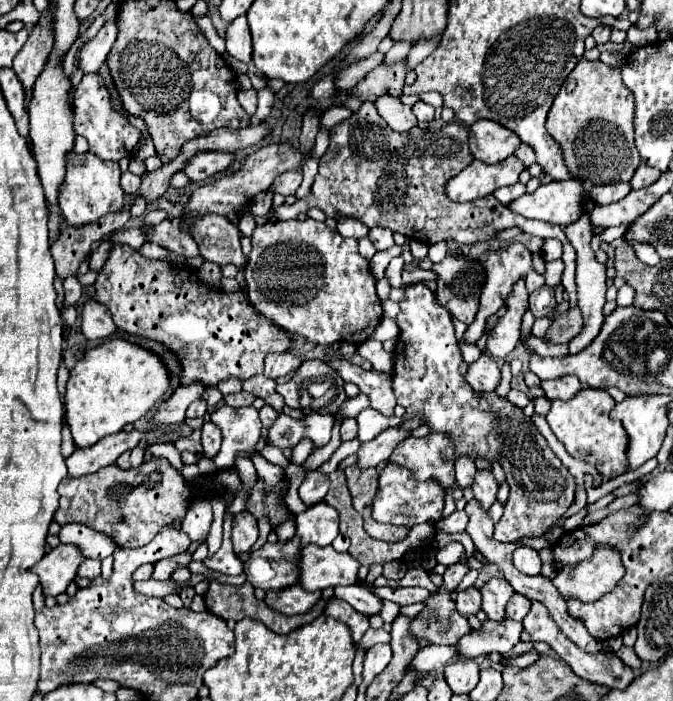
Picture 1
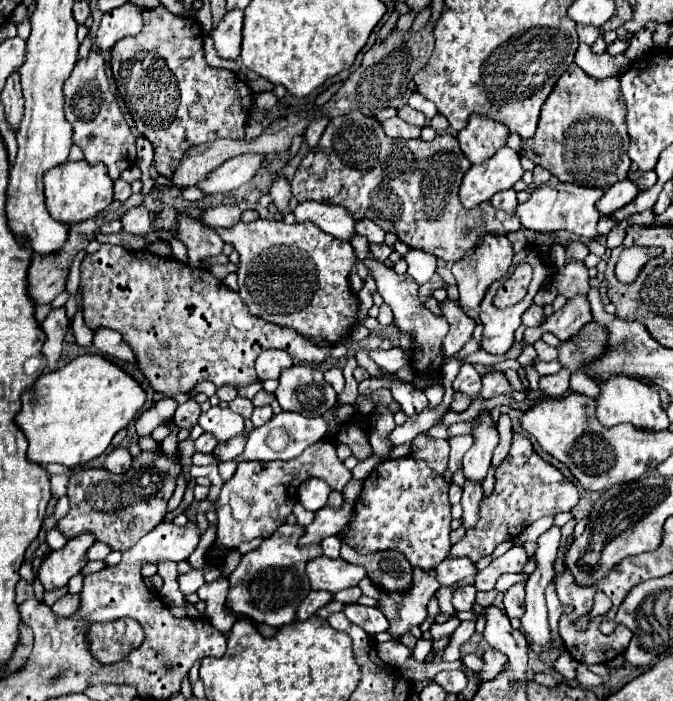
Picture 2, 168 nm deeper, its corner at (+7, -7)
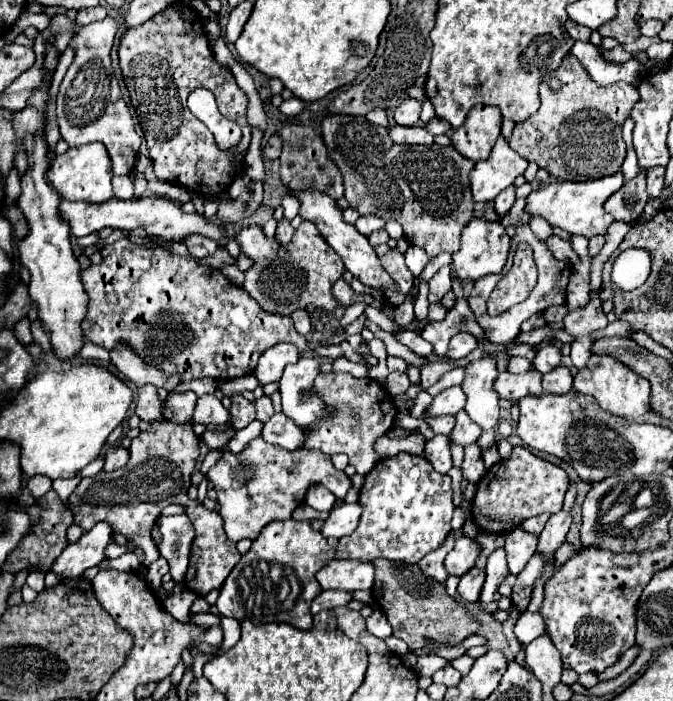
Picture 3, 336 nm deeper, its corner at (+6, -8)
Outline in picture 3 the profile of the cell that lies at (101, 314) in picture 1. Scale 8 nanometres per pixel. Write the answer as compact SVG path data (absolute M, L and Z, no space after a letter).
M119 344L119 348L111 350L111 362L117 366L119 372L123 372L131 382L135 382L137 386L143 384L153 384L155 388L165 388L167 392L175 390L177 384L181 382L181 376L169 376L149 364L145 364L139 356L135 356L135 352L131 352L131 348L127 348L123 344Z

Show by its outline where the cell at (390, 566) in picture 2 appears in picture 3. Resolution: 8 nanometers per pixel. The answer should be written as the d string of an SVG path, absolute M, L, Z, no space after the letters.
M373 560L375 566L375 588L371 588L373 600L385 612L389 624L393 626L393 636L401 638L413 654L419 650L437 652L437 646L427 644L427 640L457 646L465 638L479 632L479 622L469 614L465 606L461 606L455 598L451 598L445 590L445 584L437 584L437 580L429 580L421 572L417 564L405 562L389 562L389 560Z

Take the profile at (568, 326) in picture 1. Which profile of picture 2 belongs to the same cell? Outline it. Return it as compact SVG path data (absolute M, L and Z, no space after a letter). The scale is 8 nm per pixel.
M596 321L586 323L574 337L560 343L560 347L558 347L560 363L566 369L576 371L576 367L580 363L584 363L588 359L594 359L604 351L606 335L608 335L606 329L602 325L598 325Z

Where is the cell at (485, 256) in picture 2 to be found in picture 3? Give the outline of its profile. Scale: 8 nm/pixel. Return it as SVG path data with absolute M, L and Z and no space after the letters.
M471 220L461 234L461 248L453 254L455 276L459 280L477 280L487 274L497 274L503 270L509 252L509 236L501 222L487 222L487 220Z

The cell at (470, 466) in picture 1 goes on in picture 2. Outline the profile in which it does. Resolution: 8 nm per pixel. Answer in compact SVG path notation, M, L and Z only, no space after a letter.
M460 435L450 439L450 473L456 473L460 469L464 453L472 447L472 437L470 435Z

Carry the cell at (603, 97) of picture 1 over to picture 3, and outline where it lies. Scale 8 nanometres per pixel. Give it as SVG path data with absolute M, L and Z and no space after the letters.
M573 54L565 56L561 68L553 70L551 76L559 78L563 82L563 88L559 92L553 92L547 84L541 84L541 108L535 116L517 122L507 142L525 160L535 162L539 168L545 168L551 176L561 180L583 182L619 172L625 158L621 126L637 102L637 88L625 82L609 86L593 84Z

